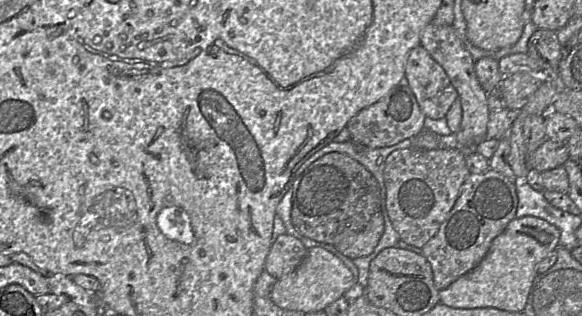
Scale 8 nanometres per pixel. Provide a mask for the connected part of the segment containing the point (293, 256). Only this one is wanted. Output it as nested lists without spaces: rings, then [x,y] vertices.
[[[289,234],[277,236],[266,257],[264,269],[279,279],[293,272],[307,254],[303,243]]]

